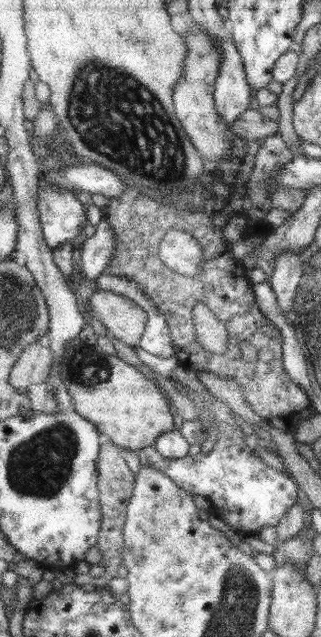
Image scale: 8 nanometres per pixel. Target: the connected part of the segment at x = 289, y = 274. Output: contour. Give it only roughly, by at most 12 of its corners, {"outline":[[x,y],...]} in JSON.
{"outline":[[304,254],[276,257],[271,287],[284,314],[293,311]]}

